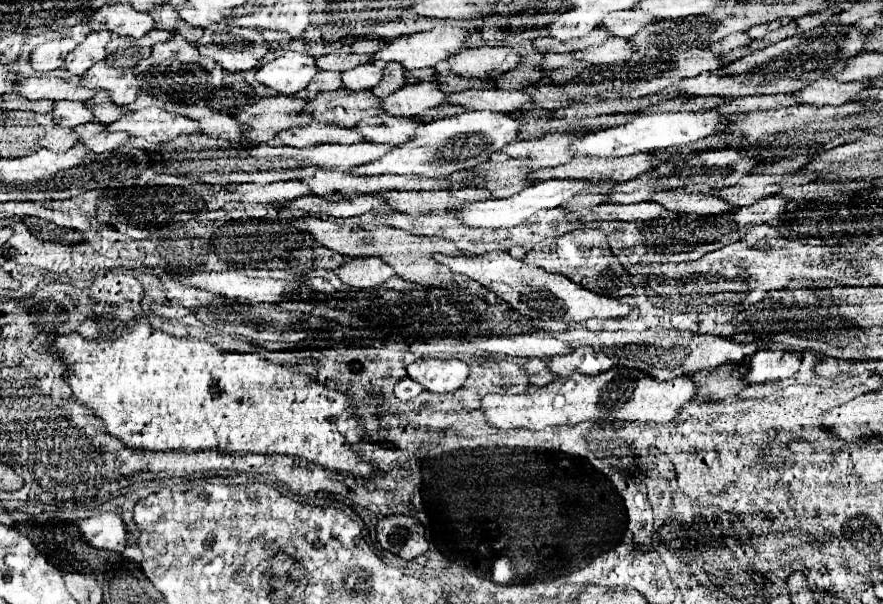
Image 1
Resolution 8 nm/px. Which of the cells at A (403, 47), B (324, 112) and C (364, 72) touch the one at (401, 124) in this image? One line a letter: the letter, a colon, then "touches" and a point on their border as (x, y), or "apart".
A: apart
B: touches (367, 116)
C: apart

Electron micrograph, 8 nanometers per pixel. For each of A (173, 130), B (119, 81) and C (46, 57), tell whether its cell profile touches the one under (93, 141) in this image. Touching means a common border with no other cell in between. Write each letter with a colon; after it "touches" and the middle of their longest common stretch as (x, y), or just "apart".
A: touches (116, 131)
B: apart
C: apart

